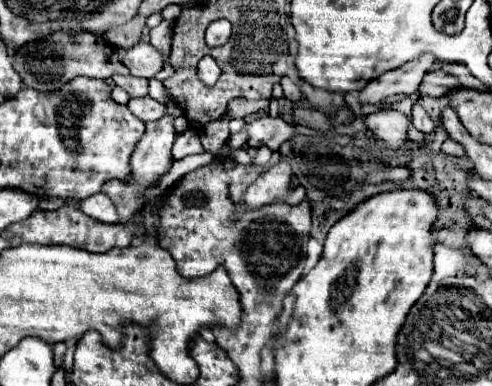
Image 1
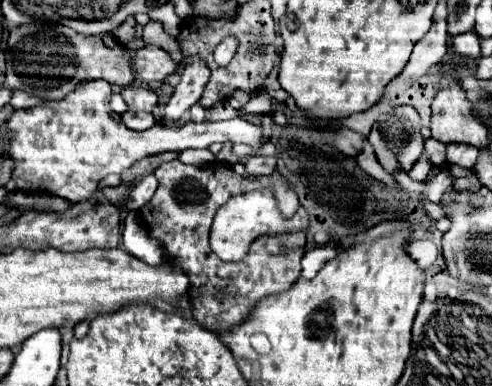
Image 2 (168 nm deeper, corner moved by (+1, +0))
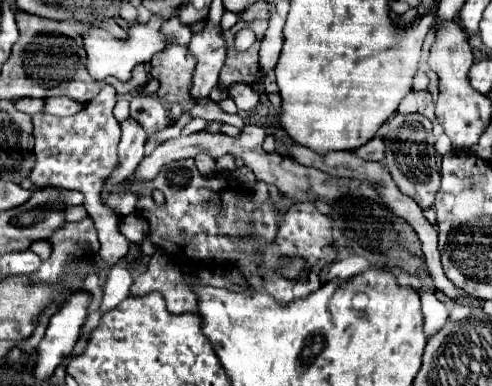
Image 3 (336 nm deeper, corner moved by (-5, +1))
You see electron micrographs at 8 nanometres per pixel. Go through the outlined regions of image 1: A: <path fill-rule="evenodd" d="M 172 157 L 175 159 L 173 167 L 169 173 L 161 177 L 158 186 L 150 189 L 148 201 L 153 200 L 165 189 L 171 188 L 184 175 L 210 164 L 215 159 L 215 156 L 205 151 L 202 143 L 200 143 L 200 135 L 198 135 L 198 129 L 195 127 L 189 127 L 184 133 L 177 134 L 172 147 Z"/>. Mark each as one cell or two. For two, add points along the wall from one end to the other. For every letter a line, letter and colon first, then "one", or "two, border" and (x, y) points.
A: two, border (205, 151), (189, 154), (175, 160)

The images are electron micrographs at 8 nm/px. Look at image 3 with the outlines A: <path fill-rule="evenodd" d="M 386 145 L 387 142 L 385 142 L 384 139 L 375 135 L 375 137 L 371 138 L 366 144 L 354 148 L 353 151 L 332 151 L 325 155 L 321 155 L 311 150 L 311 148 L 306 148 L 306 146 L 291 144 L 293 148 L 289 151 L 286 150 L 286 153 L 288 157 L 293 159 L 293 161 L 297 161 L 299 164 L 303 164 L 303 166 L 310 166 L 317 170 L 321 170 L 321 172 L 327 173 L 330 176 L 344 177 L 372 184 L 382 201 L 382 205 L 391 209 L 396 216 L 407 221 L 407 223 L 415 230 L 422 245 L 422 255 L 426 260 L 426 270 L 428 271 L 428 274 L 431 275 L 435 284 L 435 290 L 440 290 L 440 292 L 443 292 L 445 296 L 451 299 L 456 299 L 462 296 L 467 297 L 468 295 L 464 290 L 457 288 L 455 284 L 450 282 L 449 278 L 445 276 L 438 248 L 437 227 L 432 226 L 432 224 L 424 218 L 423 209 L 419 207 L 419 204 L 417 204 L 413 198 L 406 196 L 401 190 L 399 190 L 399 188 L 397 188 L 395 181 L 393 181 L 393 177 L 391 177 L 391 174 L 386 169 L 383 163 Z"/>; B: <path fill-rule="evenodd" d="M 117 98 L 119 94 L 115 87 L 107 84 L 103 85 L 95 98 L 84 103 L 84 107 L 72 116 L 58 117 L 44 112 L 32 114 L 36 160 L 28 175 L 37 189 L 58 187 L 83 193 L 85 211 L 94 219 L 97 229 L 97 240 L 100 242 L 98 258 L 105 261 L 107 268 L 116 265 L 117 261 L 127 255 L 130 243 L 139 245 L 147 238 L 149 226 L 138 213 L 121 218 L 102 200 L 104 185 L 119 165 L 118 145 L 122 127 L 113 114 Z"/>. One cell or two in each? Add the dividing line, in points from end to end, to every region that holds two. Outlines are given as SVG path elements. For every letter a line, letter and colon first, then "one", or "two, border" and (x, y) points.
A: two, border (351, 153), (367, 160), (382, 162)
B: two, border (121, 218), (118, 229), (130, 242)

